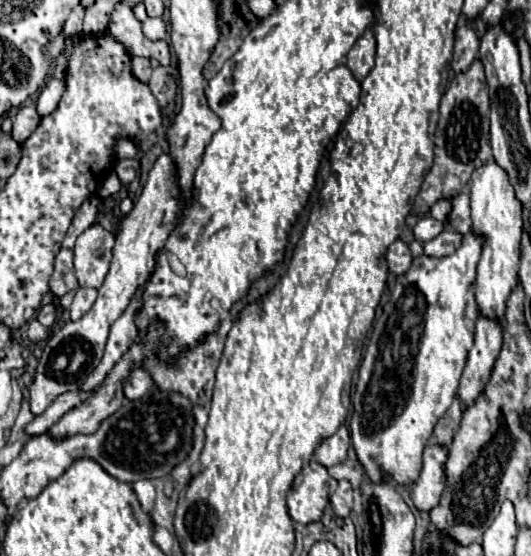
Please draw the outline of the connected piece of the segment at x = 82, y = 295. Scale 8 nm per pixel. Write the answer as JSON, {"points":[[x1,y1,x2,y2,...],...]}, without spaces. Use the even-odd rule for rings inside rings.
{"points":[[78,288,76,296,72,300,72,306,70,306,72,320,82,318,82,314,86,314,90,310,90,306,94,304,94,298,96,298,96,290,94,288]]}

